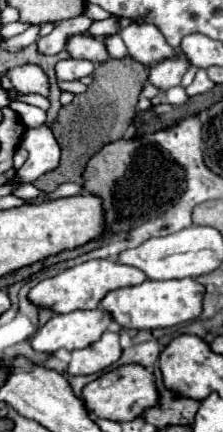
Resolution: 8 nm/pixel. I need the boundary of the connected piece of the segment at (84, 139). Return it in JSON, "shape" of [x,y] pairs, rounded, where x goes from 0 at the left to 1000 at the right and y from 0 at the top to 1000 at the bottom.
{"shape":[[[489,132],[471,146],[435,146],[435,160],[417,169],[417,192],[372,220],[336,220],[309,243],[283,243],[265,252],[256,275],[229,289],[229,303],[247,322],[274,336],[274,382],[175,410],[148,428],[175,442],[247,442],[265,428],[300,419],[372,424],[372,396],[390,387],[390,373],[480,331],[525,326],[561,313],[570,294],[587,289],[605,262],[614,262],[614,234],[623,215],[659,188],[659,155],[623,141],[596,141],[587,132],[507,137]]]}

